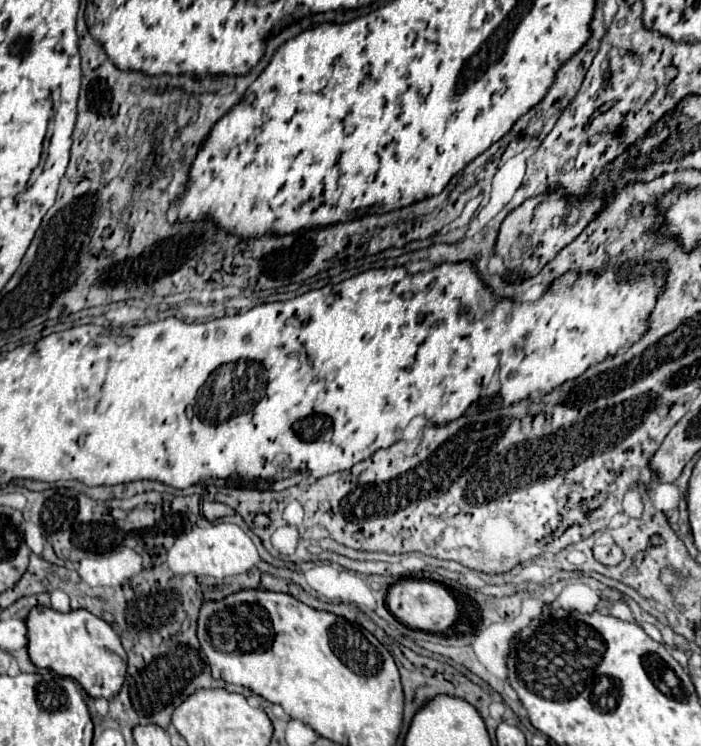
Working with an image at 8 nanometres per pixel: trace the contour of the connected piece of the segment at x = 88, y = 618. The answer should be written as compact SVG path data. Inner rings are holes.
M34 607L26 623L28 653L36 667L52 669L58 675L76 679L92 699L112 699L120 693L126 677L128 657L120 643L120 637L106 621L84 609L70 611L70 615L62 615L48 607Z

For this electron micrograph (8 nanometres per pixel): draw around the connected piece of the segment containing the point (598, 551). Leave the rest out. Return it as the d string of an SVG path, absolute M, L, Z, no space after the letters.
M596 545L594 547L594 557L604 563L604 565L618 565L624 559L624 553L618 545Z

